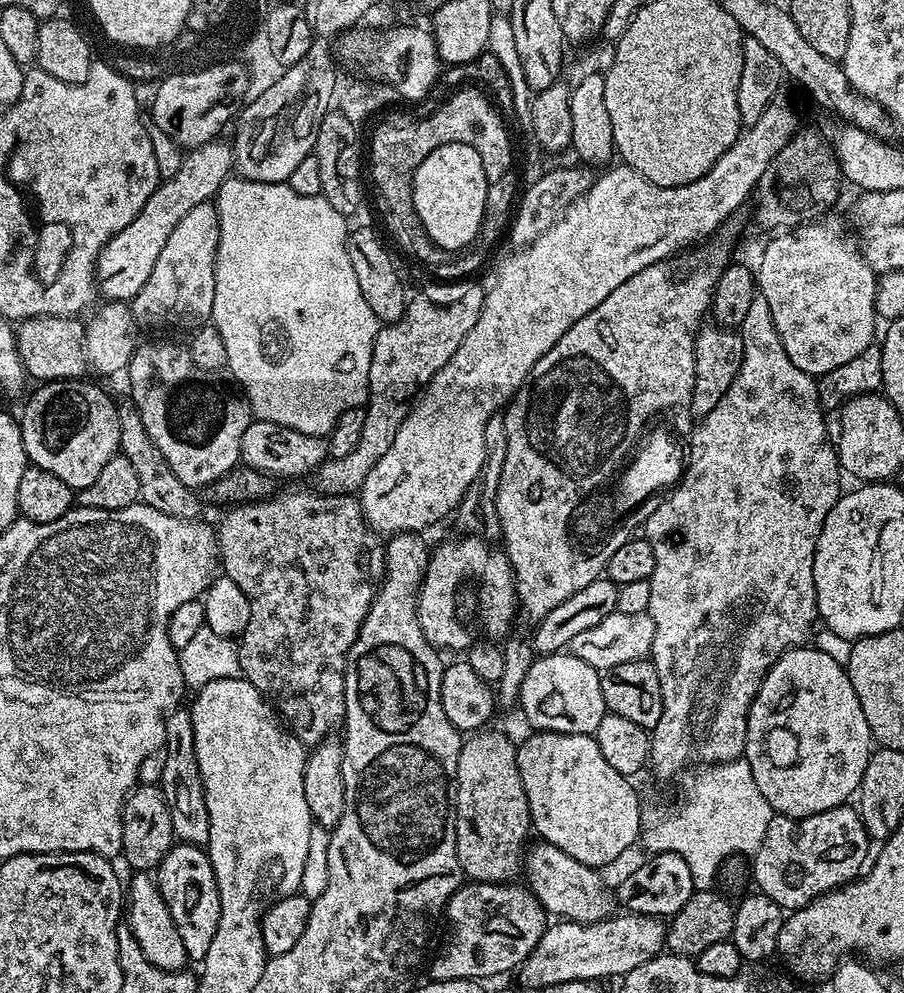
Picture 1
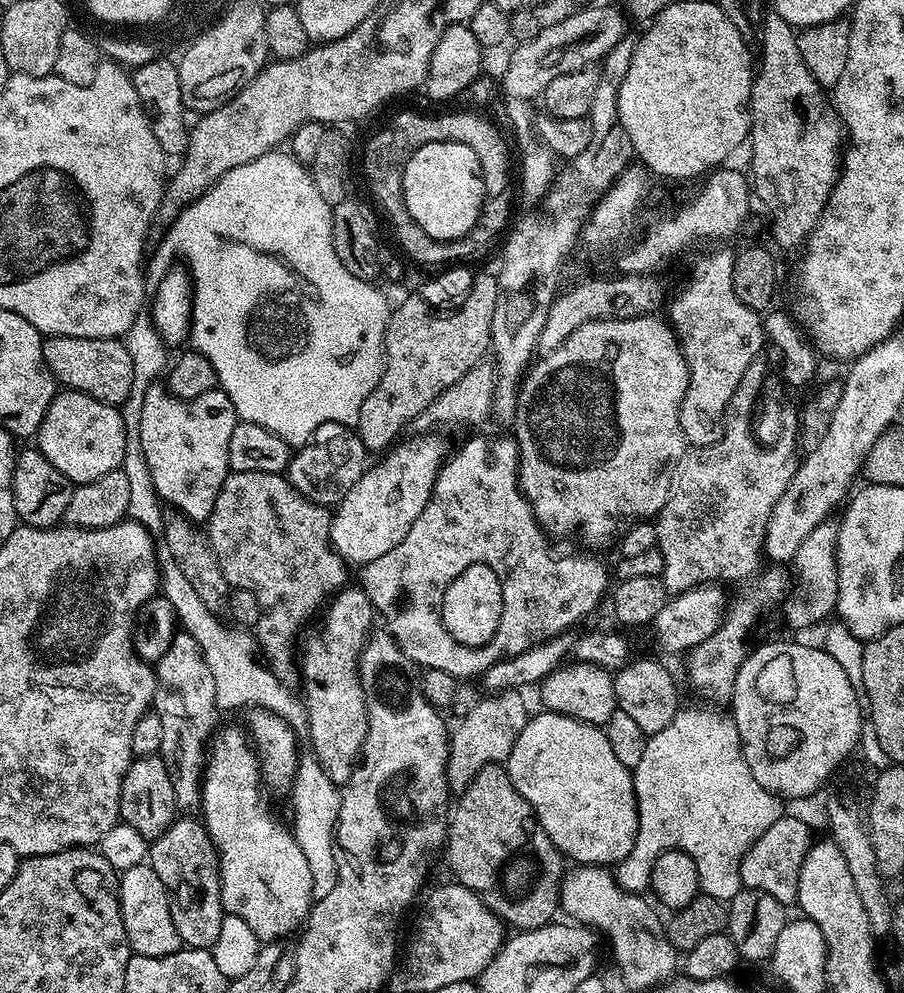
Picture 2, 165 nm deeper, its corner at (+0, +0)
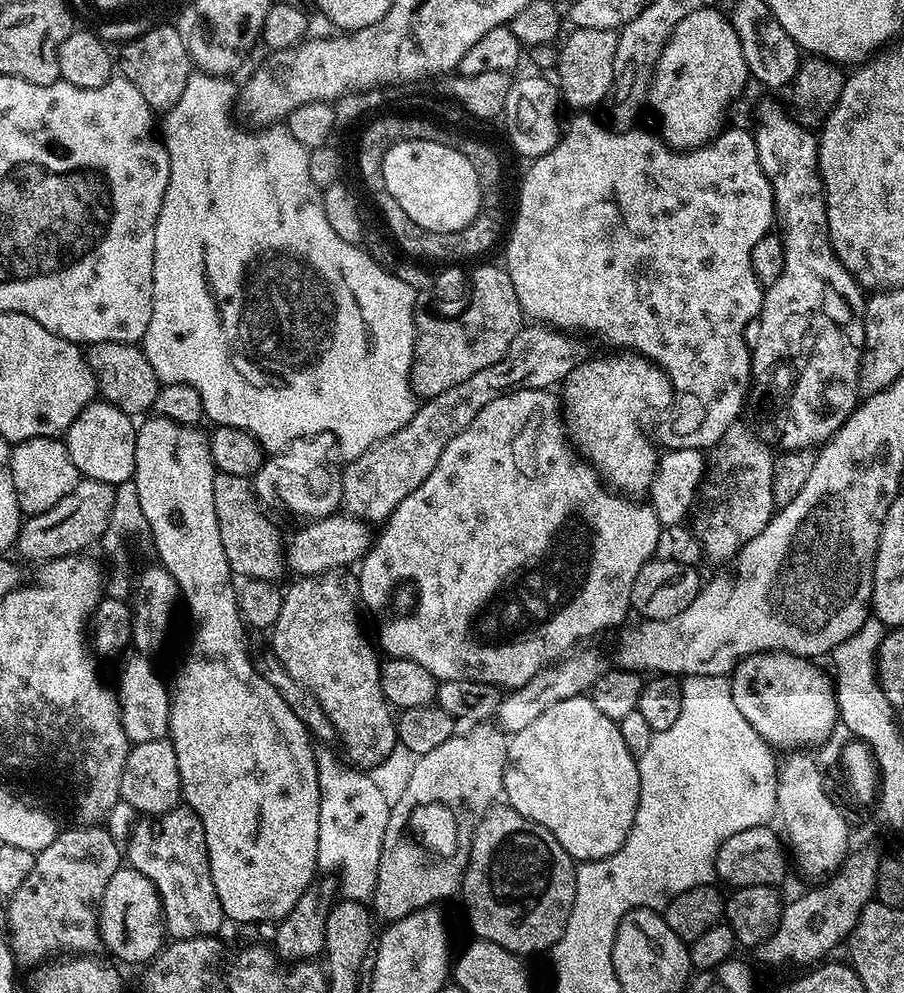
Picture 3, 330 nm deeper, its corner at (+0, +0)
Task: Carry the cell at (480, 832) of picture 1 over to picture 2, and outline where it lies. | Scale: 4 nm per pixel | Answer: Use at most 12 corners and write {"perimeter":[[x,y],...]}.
{"perimeter":[[507,767],[457,800],[453,877],[509,929],[553,923],[566,860]]}

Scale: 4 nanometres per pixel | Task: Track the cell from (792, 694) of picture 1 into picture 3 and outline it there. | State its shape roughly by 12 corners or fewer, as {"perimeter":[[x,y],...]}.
{"perimeter":[[759,652],[734,706],[773,750],[821,745],[836,685],[807,656]]}

